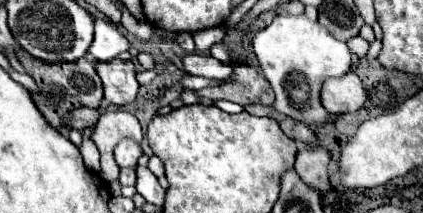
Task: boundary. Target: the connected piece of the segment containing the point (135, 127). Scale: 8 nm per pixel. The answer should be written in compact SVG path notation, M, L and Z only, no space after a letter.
M104 112L94 128L92 140L100 150L100 176L104 182L118 178L118 164L114 162L114 146L123 138L132 138L137 142L143 139L142 127L138 119L128 112Z

